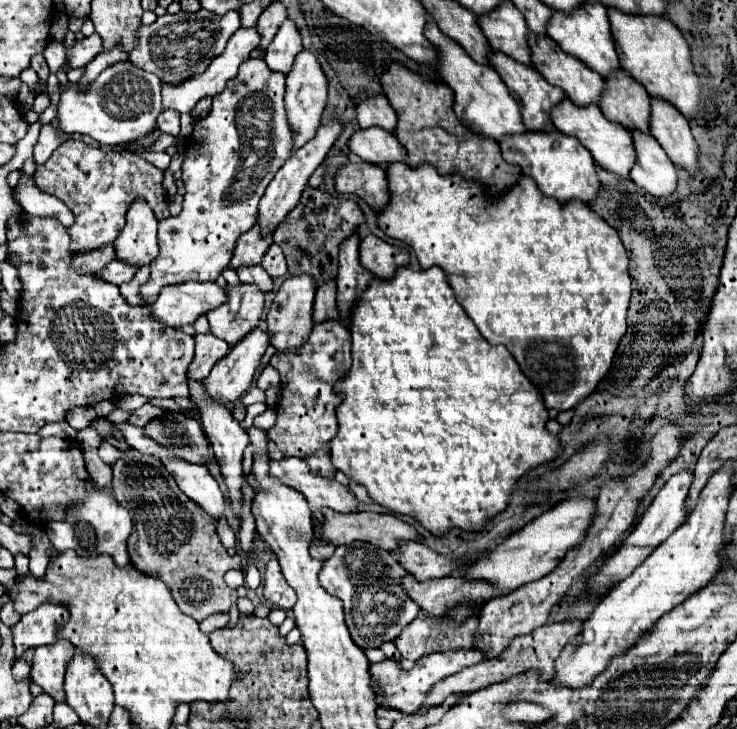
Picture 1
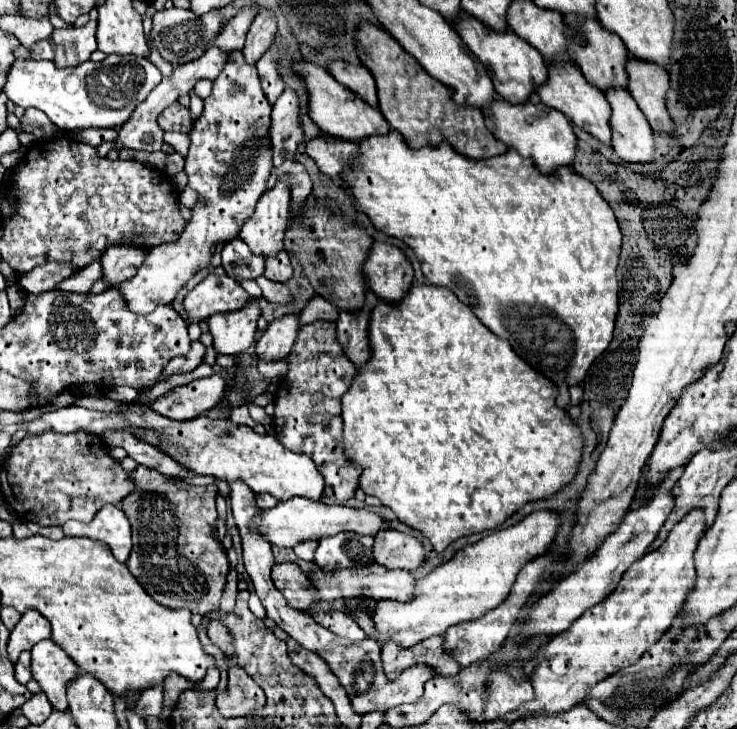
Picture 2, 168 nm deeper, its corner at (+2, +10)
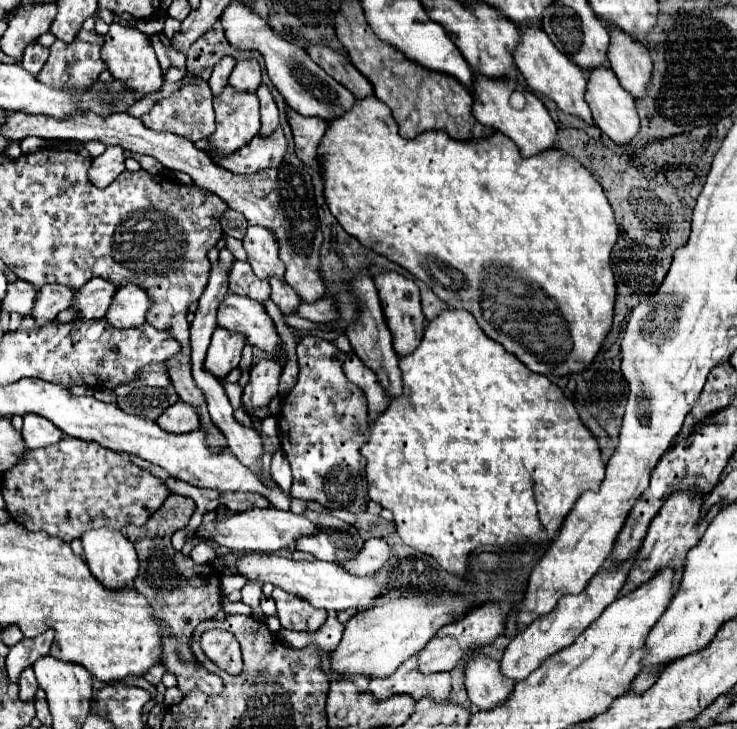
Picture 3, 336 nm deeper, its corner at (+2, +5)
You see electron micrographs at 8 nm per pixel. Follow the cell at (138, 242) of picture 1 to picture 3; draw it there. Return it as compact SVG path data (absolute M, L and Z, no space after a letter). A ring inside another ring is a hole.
M95 277L93 281L85 283L79 293L75 295L75 303L71 305L77 311L77 319L101 319L111 305L117 287L111 281Z

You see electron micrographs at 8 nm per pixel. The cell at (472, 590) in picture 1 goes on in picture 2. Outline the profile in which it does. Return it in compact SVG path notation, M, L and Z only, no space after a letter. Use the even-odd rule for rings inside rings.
M369 564L359 570L335 570L335 572L315 568L311 574L311 580L319 588L319 596L325 602L349 600L349 598L375 598L375 600L401 600L401 602L405 602L405 600L413 598L415 582L417 582L411 572L389 570L379 564Z

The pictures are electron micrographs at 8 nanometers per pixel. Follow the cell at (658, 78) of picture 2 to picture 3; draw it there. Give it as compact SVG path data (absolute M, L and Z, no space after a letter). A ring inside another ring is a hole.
M607 25L609 29L609 65L615 71L619 83L623 85L623 89L627 89L633 97L643 97L645 95L645 85L651 77L653 71L653 61L647 55L647 47L641 41L633 41L633 37L621 33L621 29L613 29L613 25Z

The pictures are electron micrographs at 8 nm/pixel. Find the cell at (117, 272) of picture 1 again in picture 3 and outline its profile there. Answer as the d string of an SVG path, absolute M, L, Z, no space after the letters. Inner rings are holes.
M45 285L39 291L37 303L29 317L37 321L37 325L47 325L51 323L59 311L69 309L73 303L73 291L65 285Z

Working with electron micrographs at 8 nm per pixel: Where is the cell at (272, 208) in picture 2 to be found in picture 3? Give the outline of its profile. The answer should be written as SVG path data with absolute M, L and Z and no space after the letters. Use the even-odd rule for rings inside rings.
M249 227L243 239L243 247L247 251L253 273L259 279L269 279L269 277L283 279L285 265L277 255L277 239L269 229Z

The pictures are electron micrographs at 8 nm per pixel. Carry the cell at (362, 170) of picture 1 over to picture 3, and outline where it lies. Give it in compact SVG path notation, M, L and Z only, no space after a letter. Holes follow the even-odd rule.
M287 105L287 119L291 125L293 139L295 139L297 157L309 167L319 167L317 145L319 145L321 137L325 135L327 123L321 121L319 117L301 117L299 113L293 113L293 109L289 109L289 105Z

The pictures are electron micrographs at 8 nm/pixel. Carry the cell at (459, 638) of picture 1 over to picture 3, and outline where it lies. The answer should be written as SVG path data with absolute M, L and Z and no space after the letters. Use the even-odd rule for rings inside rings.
M417 657L407 659L399 669L387 679L373 679L369 683L369 693L377 701L385 701L393 695L411 695L415 701L421 697L431 697L433 701L447 701L451 693L449 673L423 675L417 671Z

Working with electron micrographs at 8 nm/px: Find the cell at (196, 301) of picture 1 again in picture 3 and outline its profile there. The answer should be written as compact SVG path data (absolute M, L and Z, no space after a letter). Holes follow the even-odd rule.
M227 293L219 305L217 321L219 327L245 335L253 347L265 351L269 357L277 361L281 359L281 339L261 303L249 297Z

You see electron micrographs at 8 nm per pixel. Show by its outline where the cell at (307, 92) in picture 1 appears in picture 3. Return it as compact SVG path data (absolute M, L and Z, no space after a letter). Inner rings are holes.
M279 127L271 137L255 137L249 145L237 149L237 153L229 153L229 157L213 157L213 161L231 173L257 173L259 169L281 165L285 151L287 141Z

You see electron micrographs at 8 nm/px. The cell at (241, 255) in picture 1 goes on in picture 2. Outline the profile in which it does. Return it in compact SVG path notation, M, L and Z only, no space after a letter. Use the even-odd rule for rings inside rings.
M241 238L225 244L221 258L223 258L221 266L233 280L257 278L263 274L263 268L265 268L265 258L253 256L253 252L249 252L249 246Z

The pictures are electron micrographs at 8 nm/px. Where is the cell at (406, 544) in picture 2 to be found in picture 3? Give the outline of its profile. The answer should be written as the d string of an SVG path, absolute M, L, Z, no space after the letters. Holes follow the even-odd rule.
M369 539L369 541L363 545L363 549L361 549L355 557L351 557L349 561L339 563L339 565L345 565L345 569L349 569L349 573L373 575L375 571L379 571L381 567L385 567L385 565L389 563L389 555L391 555L391 549L389 549L389 545L387 545L383 539Z

